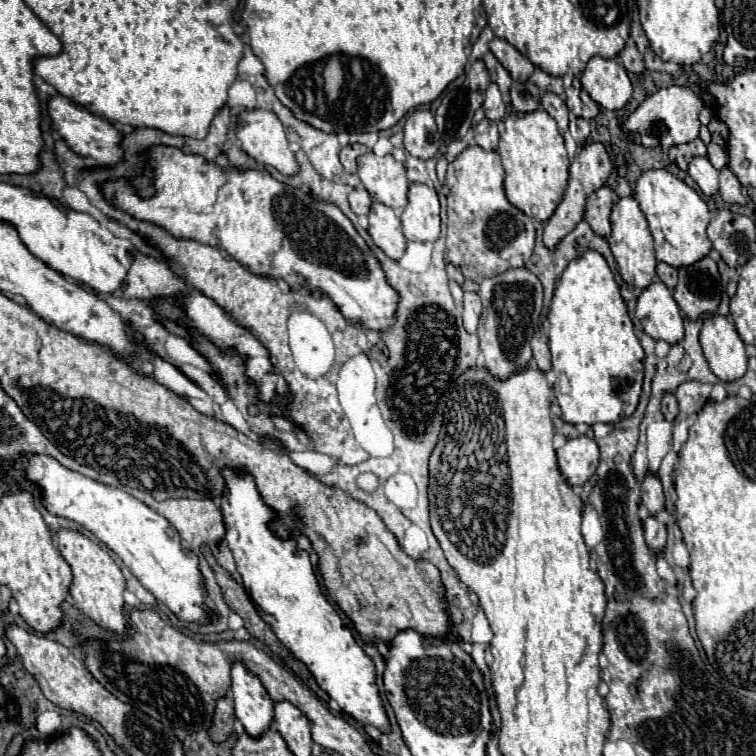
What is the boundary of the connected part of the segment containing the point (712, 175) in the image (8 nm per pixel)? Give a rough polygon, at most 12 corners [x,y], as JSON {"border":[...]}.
{"border":[[692,157],[688,173],[704,195],[718,193],[708,157]]}

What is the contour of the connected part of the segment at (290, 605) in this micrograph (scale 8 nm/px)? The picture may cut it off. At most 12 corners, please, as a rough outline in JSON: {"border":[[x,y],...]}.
{"border":[[224,469],[226,543],[258,615],[344,713],[390,733],[374,663],[308,553]]}

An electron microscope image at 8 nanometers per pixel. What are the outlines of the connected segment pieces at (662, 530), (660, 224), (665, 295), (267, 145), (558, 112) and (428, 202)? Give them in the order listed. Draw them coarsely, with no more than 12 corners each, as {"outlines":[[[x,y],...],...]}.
{"outlines":[[[654,515],[644,521],[644,537],[654,553],[666,545],[666,525]],[[666,169],[644,171],[634,199],[658,261],[710,253],[708,205]],[[654,279],[638,297],[636,319],[652,339],[684,337],[672,291]],[[242,111],[236,137],[258,163],[298,173],[272,111]],[[556,93],[540,103],[556,119],[560,133],[568,129],[568,107]],[[412,183],[402,213],[408,241],[436,241],[440,203],[434,187]]]}

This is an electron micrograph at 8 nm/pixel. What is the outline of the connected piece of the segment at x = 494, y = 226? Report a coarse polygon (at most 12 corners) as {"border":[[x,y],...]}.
{"border":[[500,155],[448,163],[446,259],[476,283],[524,267],[534,219]]}

